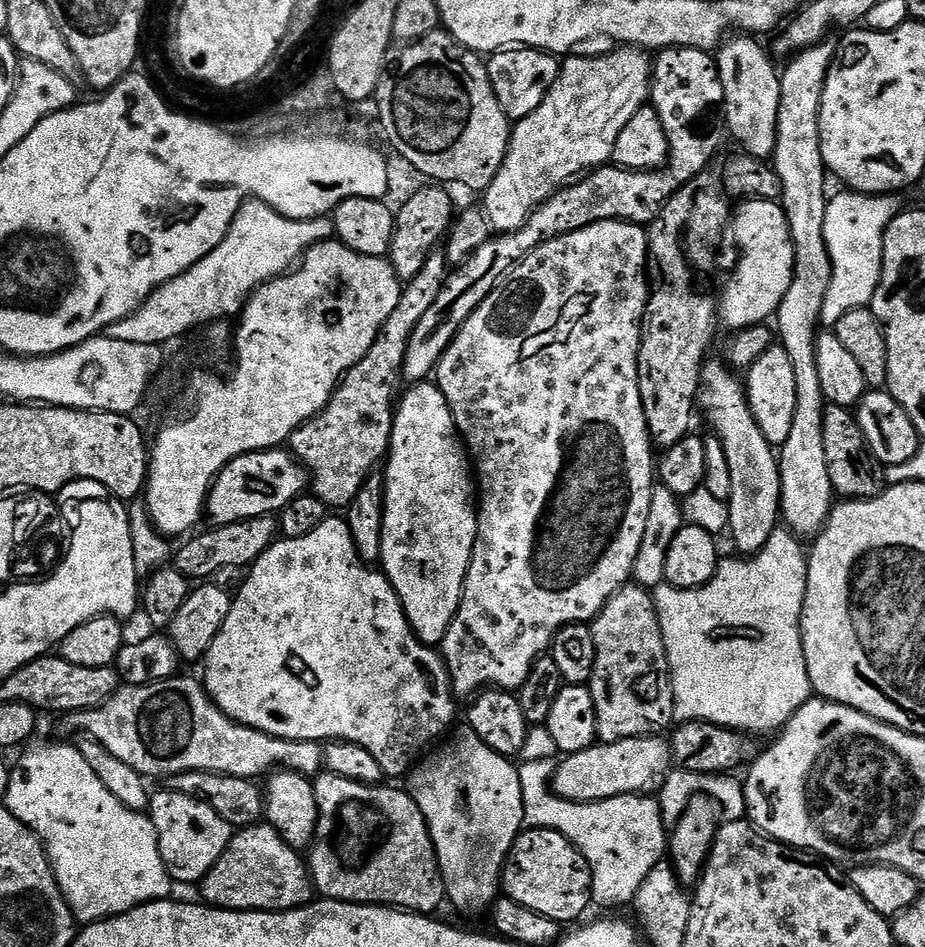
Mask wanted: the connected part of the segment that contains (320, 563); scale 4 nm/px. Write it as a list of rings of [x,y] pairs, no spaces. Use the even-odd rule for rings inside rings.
[[[329,515],[328,519],[322,522],[322,526],[318,526],[318,530],[310,530],[310,534],[302,538],[277,539],[250,565],[244,585],[232,596],[230,614],[226,614],[222,630],[218,630],[210,650],[204,655],[202,683],[205,692],[219,706],[222,714],[229,716],[236,724],[245,724],[254,730],[262,730],[266,734],[287,740],[357,744],[370,750],[370,754],[374,754],[385,777],[400,775],[403,777],[417,763],[421,753],[429,746],[435,745],[441,739],[439,736],[451,726],[452,719],[456,716],[457,701],[454,699],[452,683],[448,681],[448,668],[444,665],[443,655],[413,634],[394,586],[383,571],[362,562],[354,546],[354,538],[350,534],[347,519],[340,517],[339,520],[336,516],[339,515]]]

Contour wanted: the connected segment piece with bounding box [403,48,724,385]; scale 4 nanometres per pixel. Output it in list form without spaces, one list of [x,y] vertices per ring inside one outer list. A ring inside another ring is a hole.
[[[665,48],[657,56],[660,57],[655,57],[652,65],[652,82],[655,99],[664,100],[664,105],[658,108],[658,119],[668,134],[670,155],[667,165],[647,172],[601,166],[555,192],[545,204],[537,206],[518,231],[493,235],[492,239],[478,246],[469,260],[449,271],[438,298],[434,298],[434,306],[426,310],[422,322],[418,322],[418,326],[414,326],[414,334],[410,334],[403,374],[409,385],[427,381],[435,373],[442,354],[446,354],[466,318],[482,306],[486,294],[494,290],[496,283],[519,260],[525,260],[539,244],[603,220],[627,220],[630,224],[651,225],[679,188],[685,188],[696,176],[709,171],[712,148],[696,133],[695,124],[711,108],[719,109],[724,103],[722,78],[716,69],[716,61],[709,53],[693,48]]]

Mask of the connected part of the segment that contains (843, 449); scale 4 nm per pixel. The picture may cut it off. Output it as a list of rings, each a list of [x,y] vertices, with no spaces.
[[[828,404],[824,410],[826,470],[830,470],[833,493],[844,500],[869,500],[884,493],[885,465],[868,449],[855,415],[849,409]]]

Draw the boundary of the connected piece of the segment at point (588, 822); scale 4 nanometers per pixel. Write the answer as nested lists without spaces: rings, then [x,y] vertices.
[[[529,727],[520,756],[530,761],[521,763],[517,769],[522,782],[525,827],[554,829],[583,854],[590,866],[592,901],[596,906],[633,903],[646,876],[664,858],[668,846],[668,832],[659,801],[646,794],[618,795],[594,803],[563,799],[550,787],[557,765],[557,761],[550,758],[556,755],[554,738],[550,738],[547,727]]]

